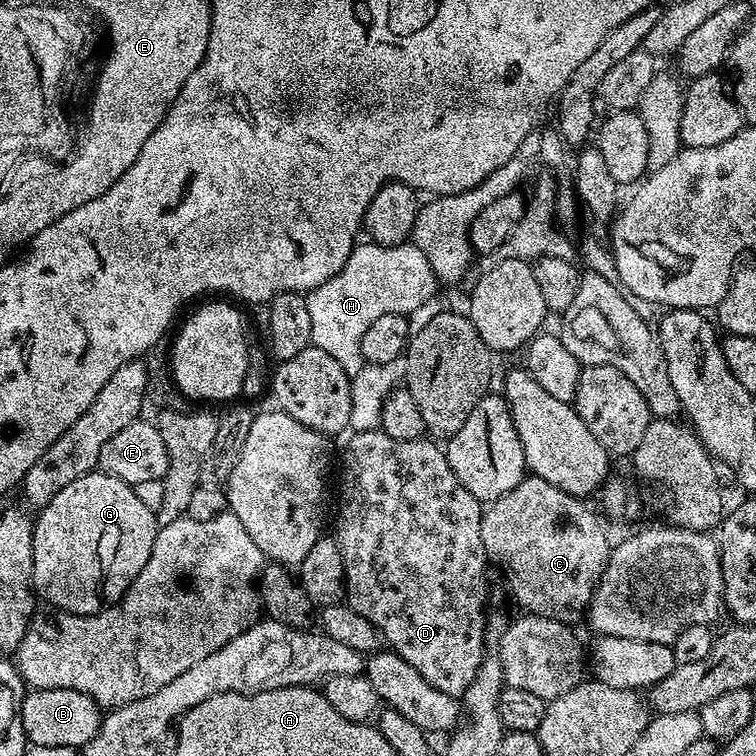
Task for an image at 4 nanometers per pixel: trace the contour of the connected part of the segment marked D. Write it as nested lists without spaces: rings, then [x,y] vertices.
[[[379,430],[352,432],[349,437],[348,445],[344,448],[344,461],[340,464],[340,513],[336,516],[336,532],[334,531],[336,544],[342,550],[346,603],[358,614],[362,614],[366,622],[373,624],[380,631],[383,643],[391,651],[406,658],[406,662],[410,662],[410,666],[414,666],[414,670],[418,670],[418,674],[422,674],[422,678],[426,678],[426,682],[430,682],[434,690],[442,690],[442,694],[447,696],[463,697],[470,682],[474,682],[474,674],[478,674],[486,655],[484,595],[488,588],[484,585],[484,571],[490,568],[490,561],[482,546],[482,501],[474,498],[474,494],[470,494],[470,490],[466,490],[458,482],[458,478],[454,478],[447,451],[431,439],[402,441],[390,438],[390,434]]]

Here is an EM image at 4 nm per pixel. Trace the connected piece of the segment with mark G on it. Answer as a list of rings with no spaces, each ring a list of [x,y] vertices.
[[[93,470],[87,472],[82,478],[74,478],[74,482],[70,482],[70,486],[62,486],[62,490],[58,490],[58,494],[54,494],[54,498],[48,505],[39,509],[32,529],[32,541],[34,542],[32,586],[37,597],[43,603],[45,600],[46,603],[53,604],[54,607],[60,608],[56,610],[59,610],[61,613],[69,612],[75,616],[93,616],[122,599],[128,587],[134,582],[134,578],[138,578],[138,574],[142,574],[142,566],[146,566],[146,561],[150,558],[150,550],[154,550],[154,538],[158,527],[153,505],[151,503],[148,505],[136,492],[139,491],[133,485],[122,482],[105,472]]]

